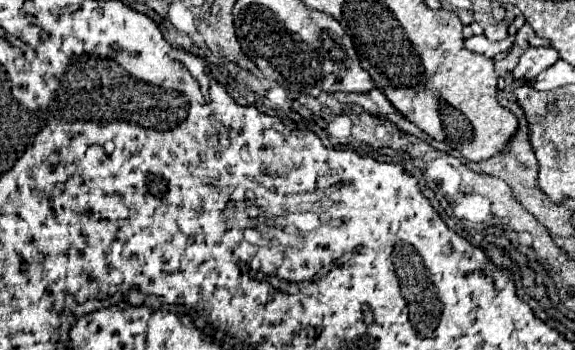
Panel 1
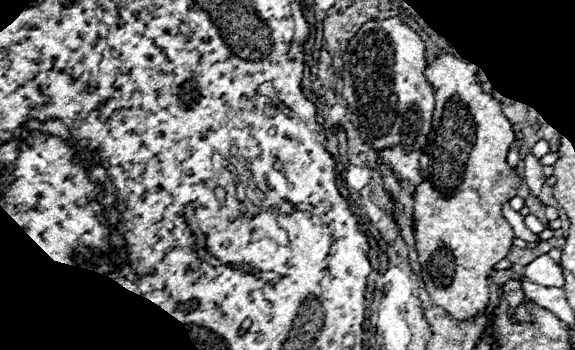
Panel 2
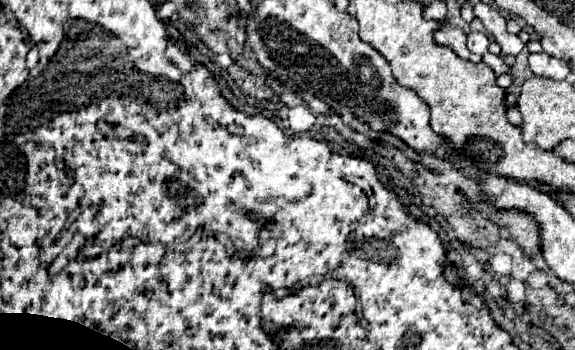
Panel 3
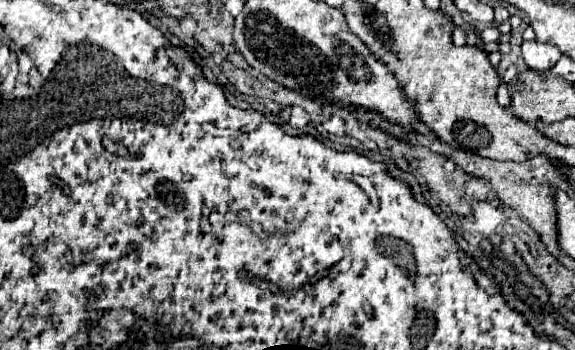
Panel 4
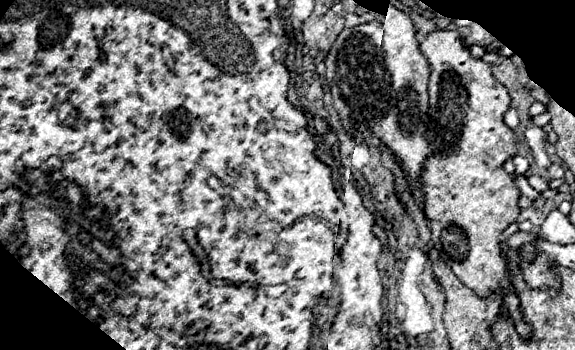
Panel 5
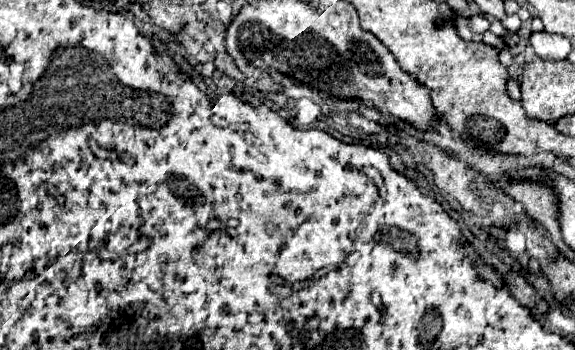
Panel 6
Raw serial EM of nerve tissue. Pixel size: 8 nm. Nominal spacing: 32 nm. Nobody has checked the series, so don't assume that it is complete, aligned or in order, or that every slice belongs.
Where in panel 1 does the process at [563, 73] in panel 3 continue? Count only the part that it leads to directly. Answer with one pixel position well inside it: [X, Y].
[535, 60]

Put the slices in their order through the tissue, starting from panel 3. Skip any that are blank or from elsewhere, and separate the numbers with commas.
3, 6, 4, 5, 2, 1

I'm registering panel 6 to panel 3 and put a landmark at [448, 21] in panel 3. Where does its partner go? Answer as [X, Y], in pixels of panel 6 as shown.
[447, 4]

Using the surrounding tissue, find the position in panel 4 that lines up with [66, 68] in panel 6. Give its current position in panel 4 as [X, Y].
[75, 61]

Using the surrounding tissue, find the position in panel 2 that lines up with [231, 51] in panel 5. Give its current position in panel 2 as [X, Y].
[249, 34]

